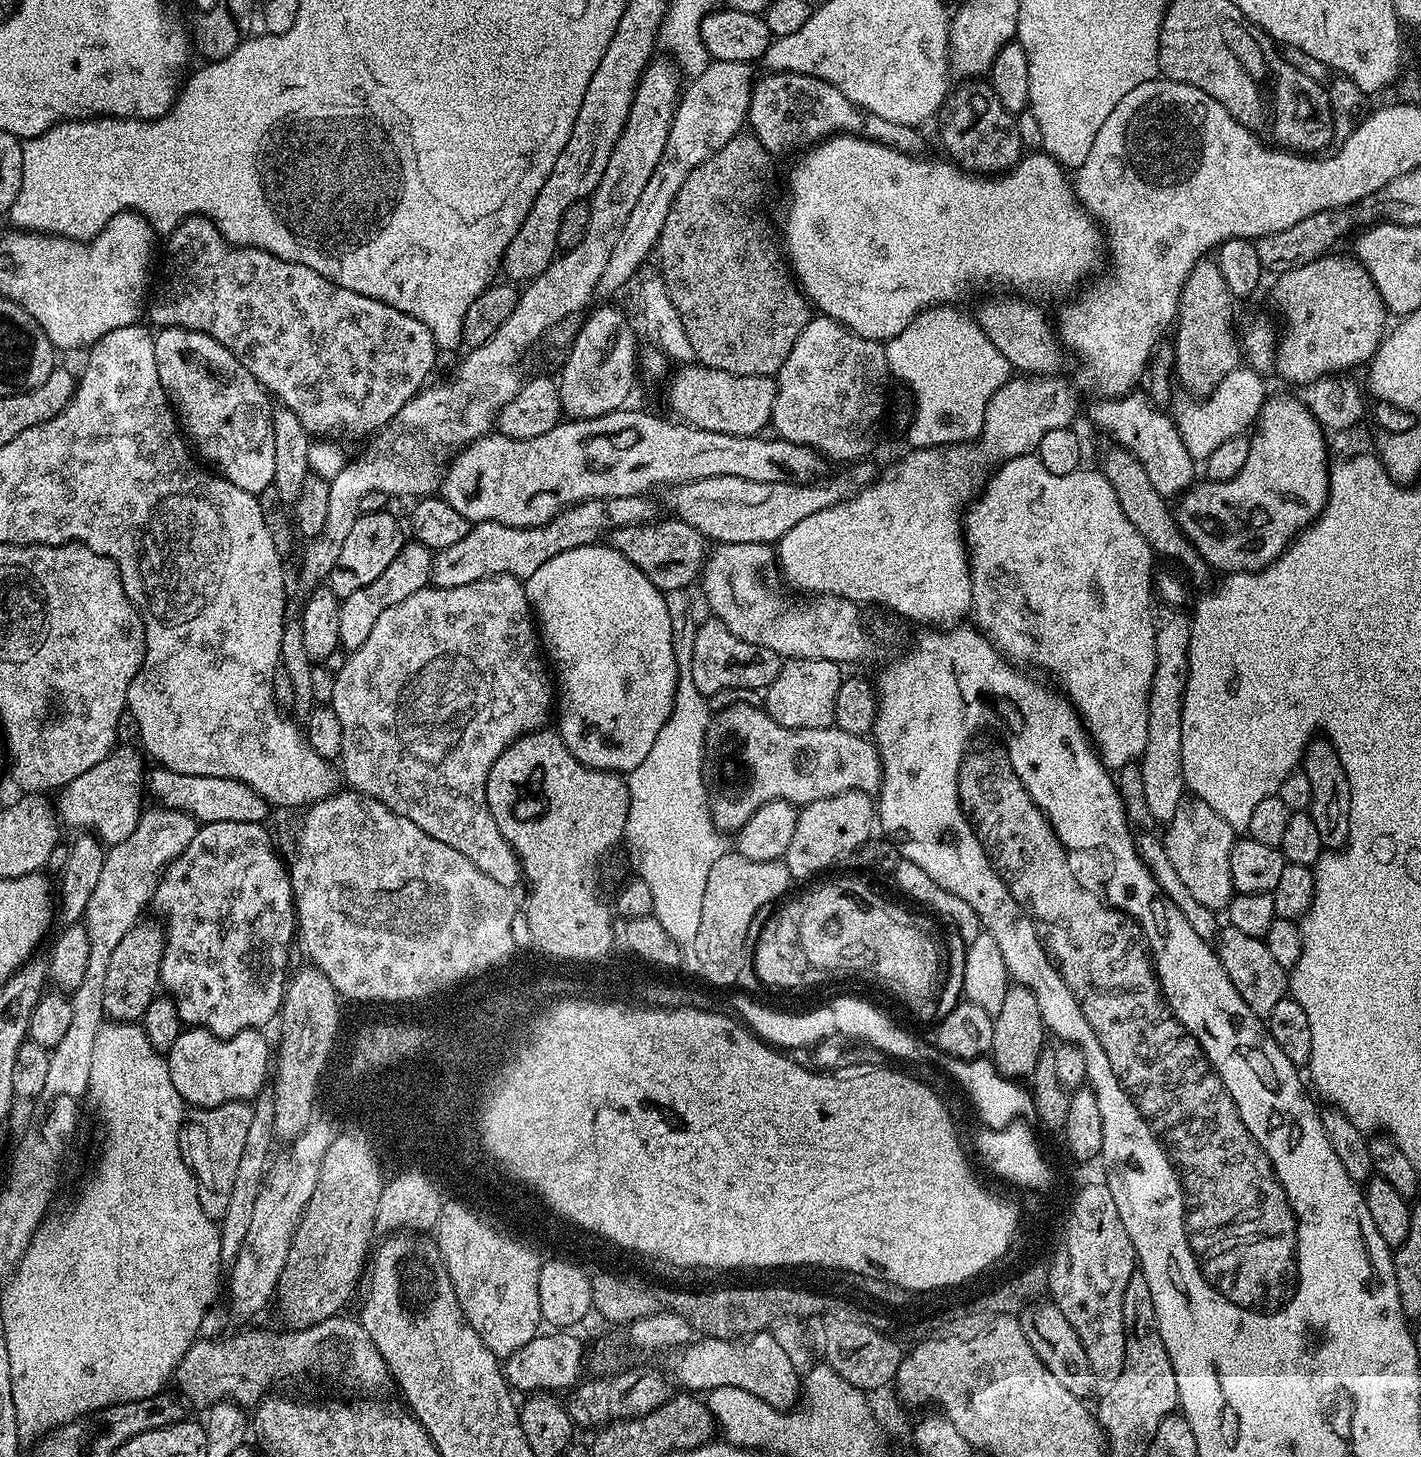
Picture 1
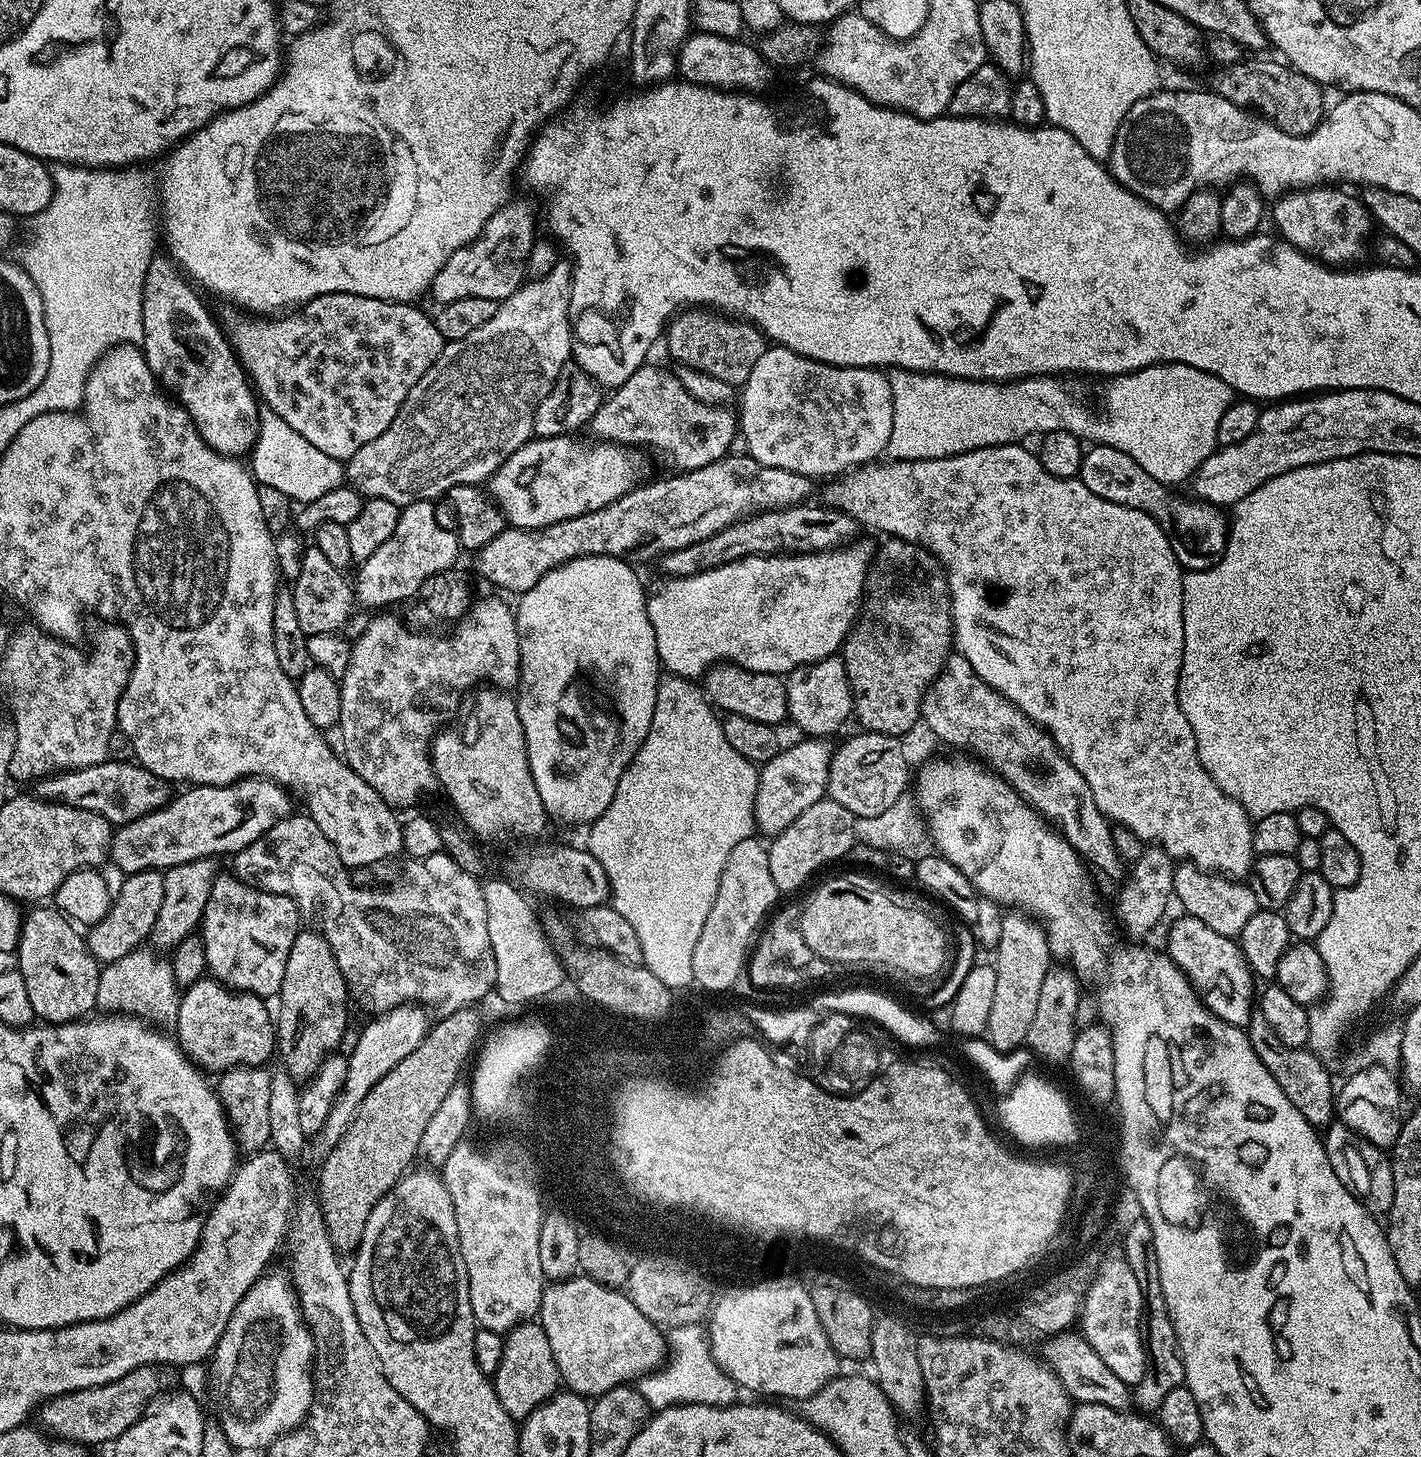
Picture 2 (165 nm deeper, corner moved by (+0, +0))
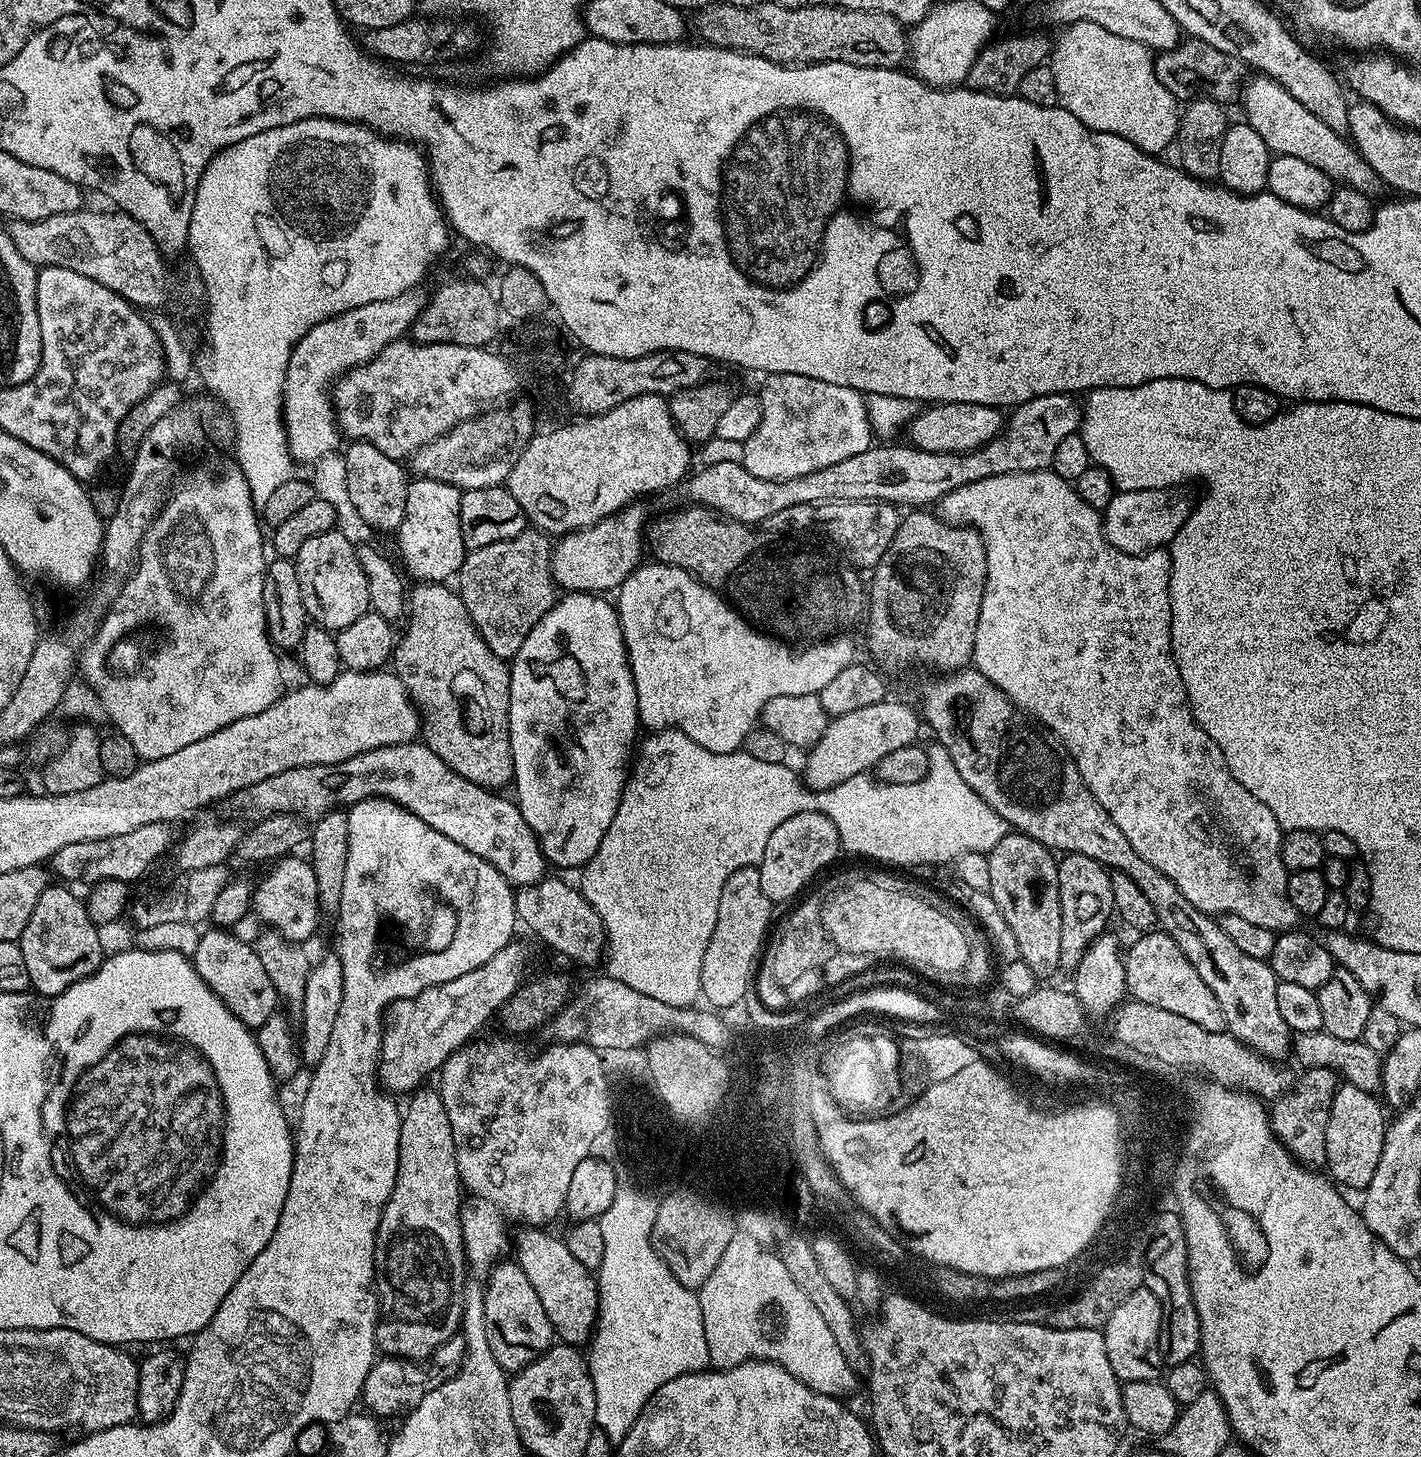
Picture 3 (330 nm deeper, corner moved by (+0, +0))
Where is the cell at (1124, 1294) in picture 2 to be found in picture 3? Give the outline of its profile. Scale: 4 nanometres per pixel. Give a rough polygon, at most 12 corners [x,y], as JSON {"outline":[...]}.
{"outline":[[1136,1289],[1102,1329],[1122,1382],[1160,1380],[1162,1306]]}

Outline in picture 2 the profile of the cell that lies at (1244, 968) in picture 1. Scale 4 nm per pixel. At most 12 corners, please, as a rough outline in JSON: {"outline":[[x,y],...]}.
{"outline":[[1180,914],[1168,957],[1222,1022],[1252,1021],[1257,981],[1239,943]]}

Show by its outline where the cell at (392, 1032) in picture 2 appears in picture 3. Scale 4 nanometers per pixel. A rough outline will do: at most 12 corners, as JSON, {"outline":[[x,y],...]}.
{"outline":[[528,948],[399,1000],[378,1080],[411,1093],[525,979]]}

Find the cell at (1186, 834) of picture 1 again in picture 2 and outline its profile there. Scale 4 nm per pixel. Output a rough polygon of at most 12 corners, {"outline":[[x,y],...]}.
{"outline":[[1176,864],[1185,913],[1239,937],[1258,911],[1247,883]]}

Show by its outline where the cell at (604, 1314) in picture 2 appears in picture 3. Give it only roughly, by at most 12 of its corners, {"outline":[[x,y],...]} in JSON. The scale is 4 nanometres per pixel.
{"outline":[[559,1235],[514,1236],[514,1260],[555,1335],[587,1345],[597,1277]]}

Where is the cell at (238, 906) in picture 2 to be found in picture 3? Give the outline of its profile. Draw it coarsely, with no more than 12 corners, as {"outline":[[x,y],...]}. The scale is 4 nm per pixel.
{"outline":[[300,854],[255,885],[251,911],[305,942],[322,917],[318,878]]}

